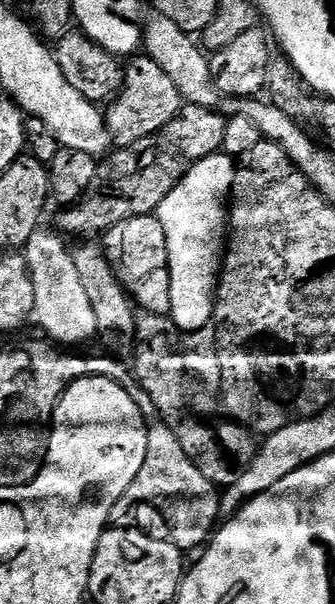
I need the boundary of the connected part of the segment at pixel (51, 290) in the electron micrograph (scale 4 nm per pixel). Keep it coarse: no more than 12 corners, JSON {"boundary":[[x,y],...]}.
{"boundary":[[59,231],[22,255],[34,320],[60,346],[95,337],[90,299]]}

